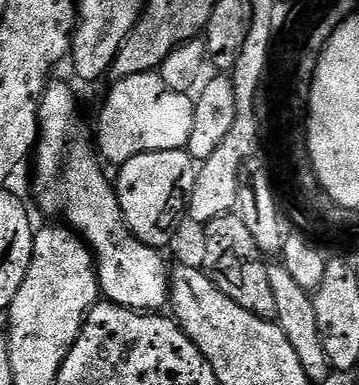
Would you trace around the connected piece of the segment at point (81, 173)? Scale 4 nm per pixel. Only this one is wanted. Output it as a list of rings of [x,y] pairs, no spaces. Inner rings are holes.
[[[53,79],[48,87],[44,89],[44,95],[40,97],[40,134],[38,143],[34,149],[34,161],[36,160],[36,204],[48,216],[56,216],[61,212],[64,215],[63,223],[71,228],[73,232],[79,234],[84,243],[92,249],[94,259],[96,261],[96,272],[100,275],[100,290],[105,301],[113,304],[121,304],[124,308],[135,308],[138,312],[146,312],[149,314],[156,314],[161,311],[160,308],[169,303],[170,300],[170,268],[169,265],[164,265],[164,260],[157,249],[152,248],[149,244],[144,244],[128,229],[128,223],[124,221],[124,215],[120,209],[120,203],[116,197],[116,189],[113,181],[104,177],[105,165],[102,163],[102,157],[94,143],[93,133],[84,125],[84,120],[80,117],[80,104],[76,101],[76,92],[68,84],[63,84],[62,81]]]

